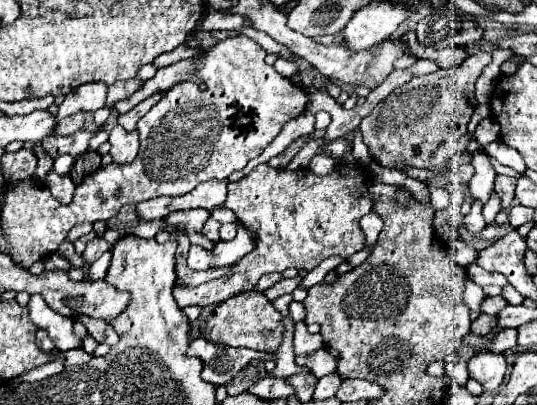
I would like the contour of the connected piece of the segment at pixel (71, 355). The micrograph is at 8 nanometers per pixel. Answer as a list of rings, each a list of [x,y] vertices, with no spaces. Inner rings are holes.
[[[80,347],[80,349],[68,351],[68,357],[64,355],[64,359],[66,359],[66,365],[68,365],[68,367],[70,367],[70,365],[85,365],[92,359],[92,355],[88,355],[88,353]]]

